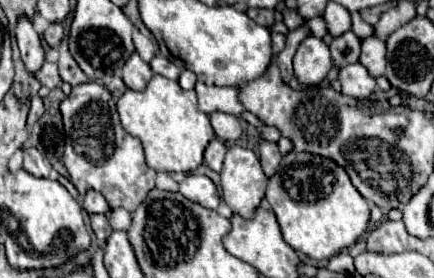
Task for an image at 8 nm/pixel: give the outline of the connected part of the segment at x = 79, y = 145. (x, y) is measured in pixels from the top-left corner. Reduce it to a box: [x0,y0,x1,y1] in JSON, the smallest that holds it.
[60,81,156,213]

